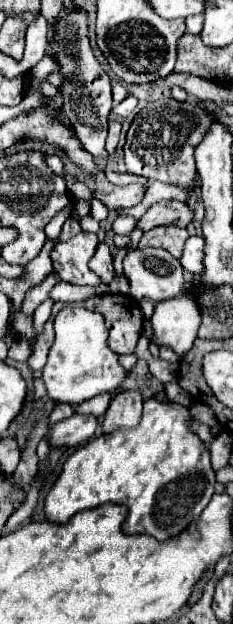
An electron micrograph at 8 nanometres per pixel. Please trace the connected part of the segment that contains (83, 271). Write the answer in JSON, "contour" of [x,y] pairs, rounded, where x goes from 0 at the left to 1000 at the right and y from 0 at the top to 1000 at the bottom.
{"contour":[[[343,370],[292,386],[258,386],[232,393],[215,412],[232,421],[232,438],[249,447],[309,457],[421,457],[429,447],[378,428],[421,393],[412,373]]]}

